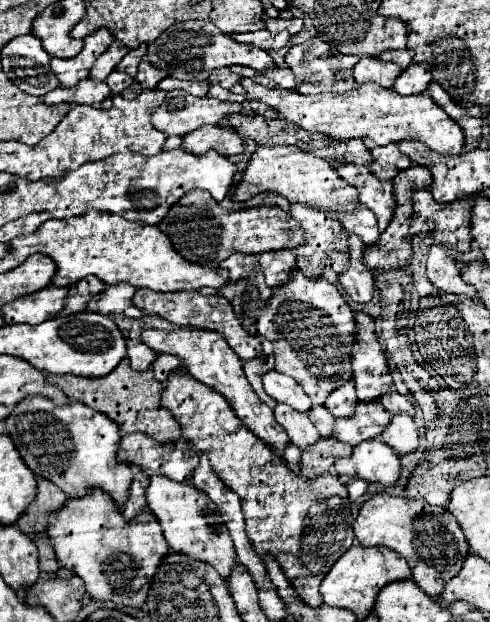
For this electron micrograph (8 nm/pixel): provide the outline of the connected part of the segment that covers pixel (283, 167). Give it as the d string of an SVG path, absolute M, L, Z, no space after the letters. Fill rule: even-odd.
M258 145L248 161L240 183L232 195L234 201L246 201L260 191L274 191L284 195L288 201L298 201L316 209L326 211L352 211L358 205L358 191L344 181L336 169L322 157L304 153L300 147L266 147Z

